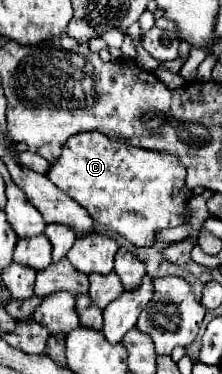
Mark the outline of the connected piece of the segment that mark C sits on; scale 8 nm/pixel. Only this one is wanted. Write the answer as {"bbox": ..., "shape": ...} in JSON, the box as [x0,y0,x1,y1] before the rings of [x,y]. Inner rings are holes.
{"bbox":[45,132,191,246],"shape":[[[81,132],[69,138],[61,150],[61,156],[49,166],[45,176],[77,204],[81,204],[97,224],[113,234],[123,236],[135,246],[151,246],[155,242],[157,228],[179,226],[189,216],[187,202],[191,192],[185,186],[185,168],[179,160],[171,158],[171,154],[121,144],[119,140],[111,140],[101,132]]]}

